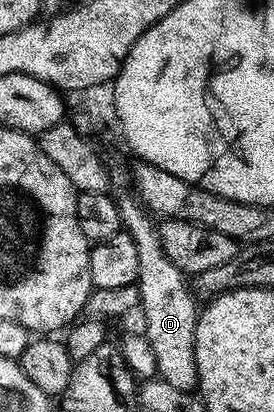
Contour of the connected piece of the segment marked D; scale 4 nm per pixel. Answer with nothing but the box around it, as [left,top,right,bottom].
[117,195,198,392]

